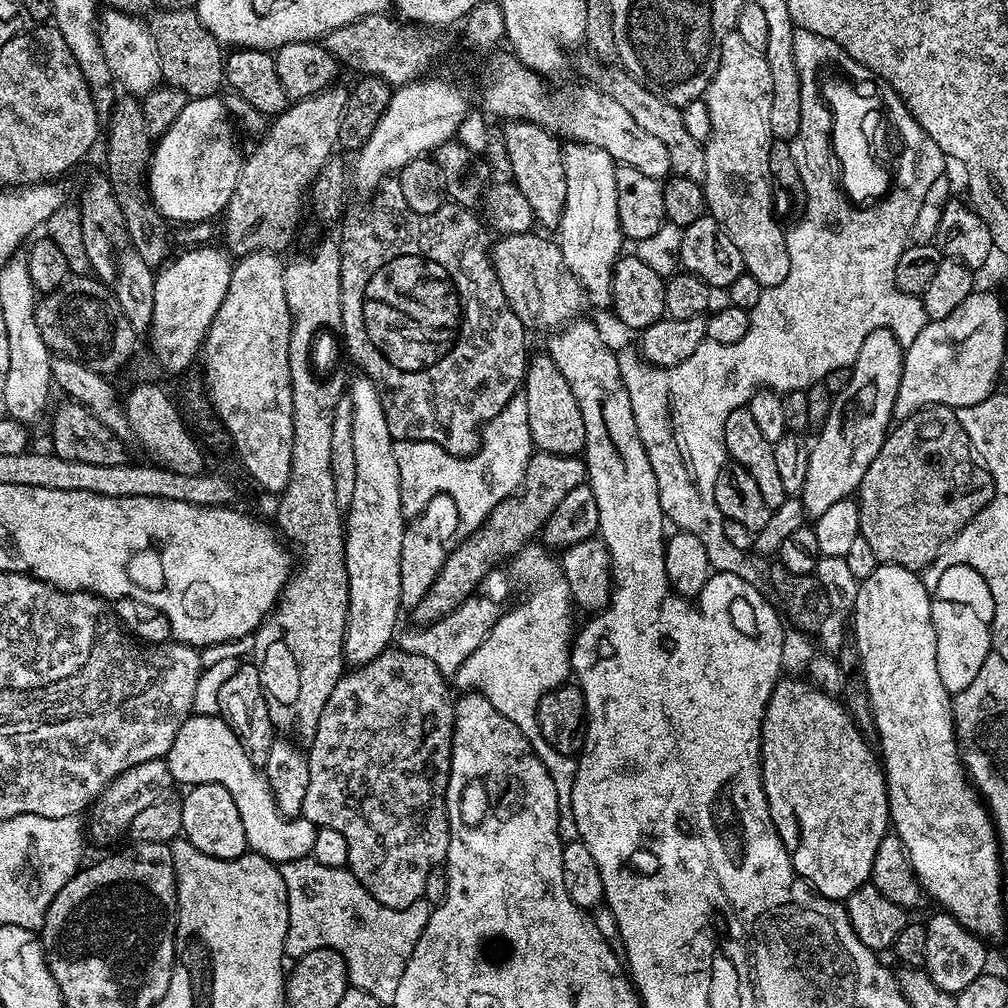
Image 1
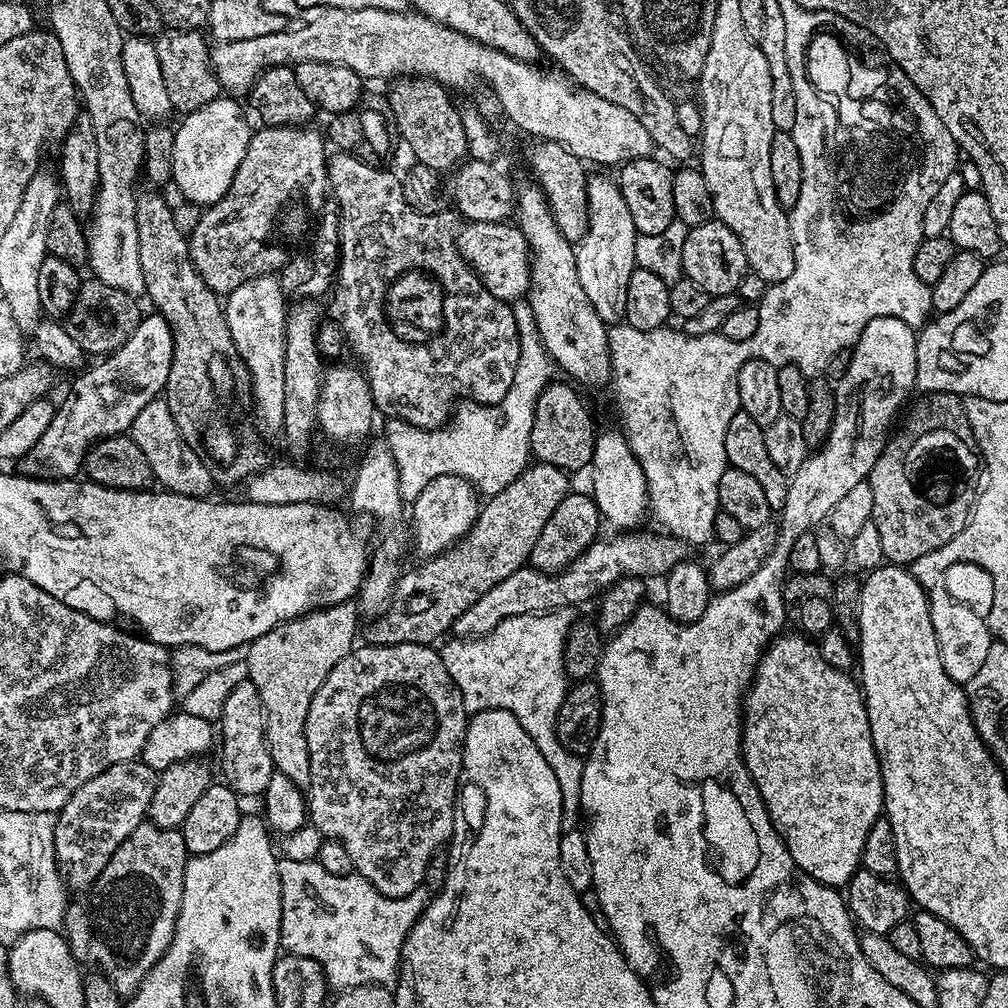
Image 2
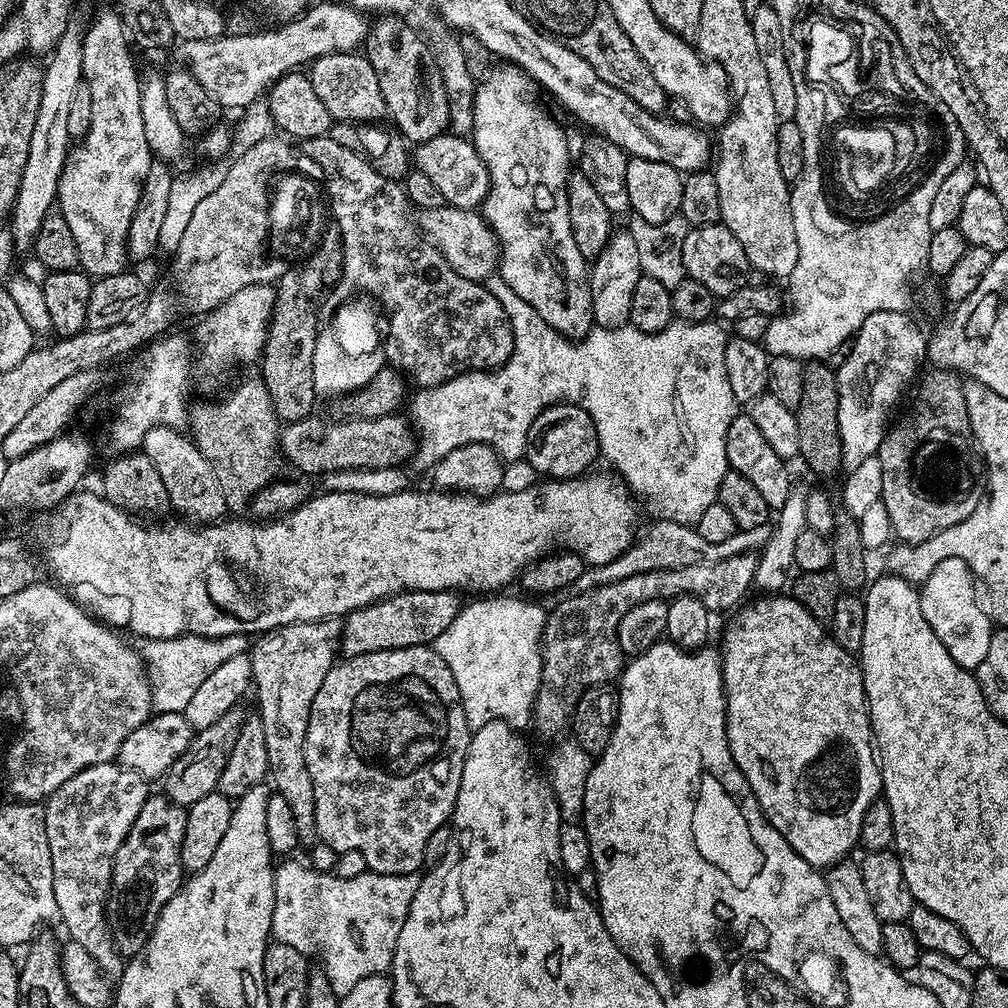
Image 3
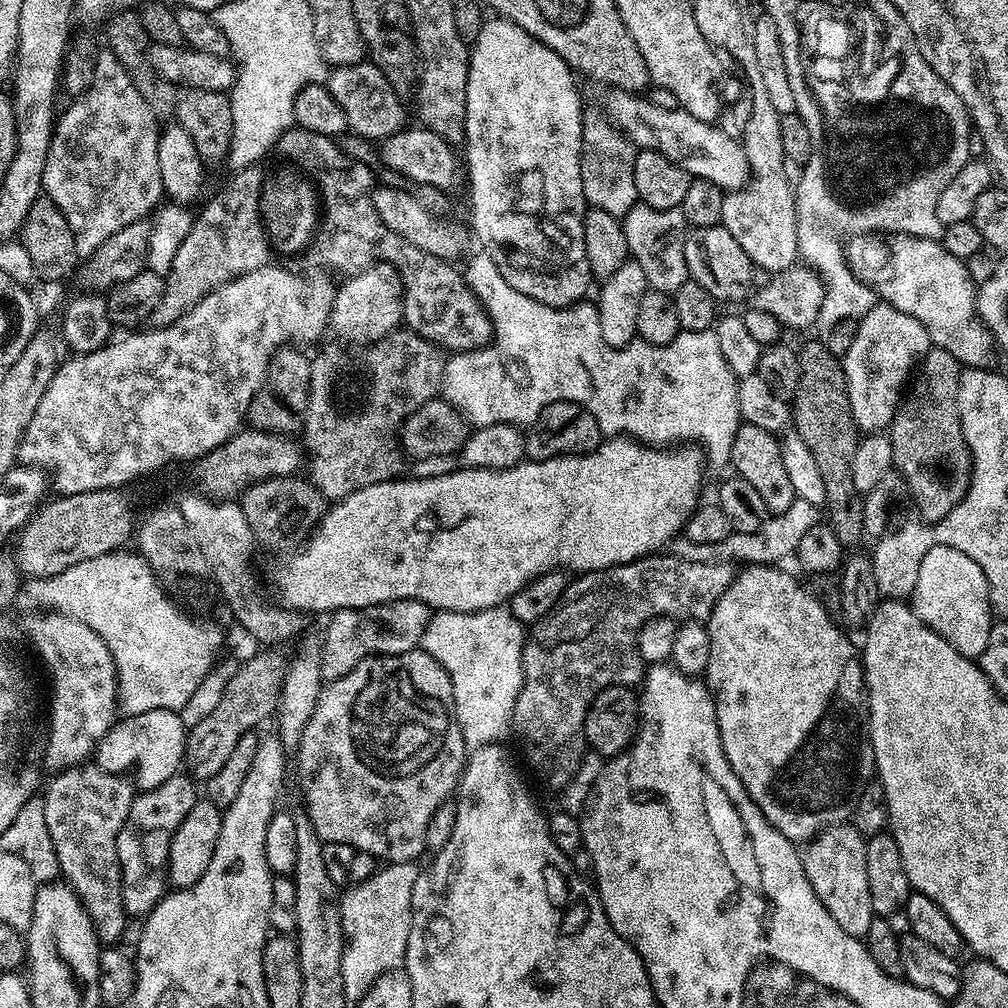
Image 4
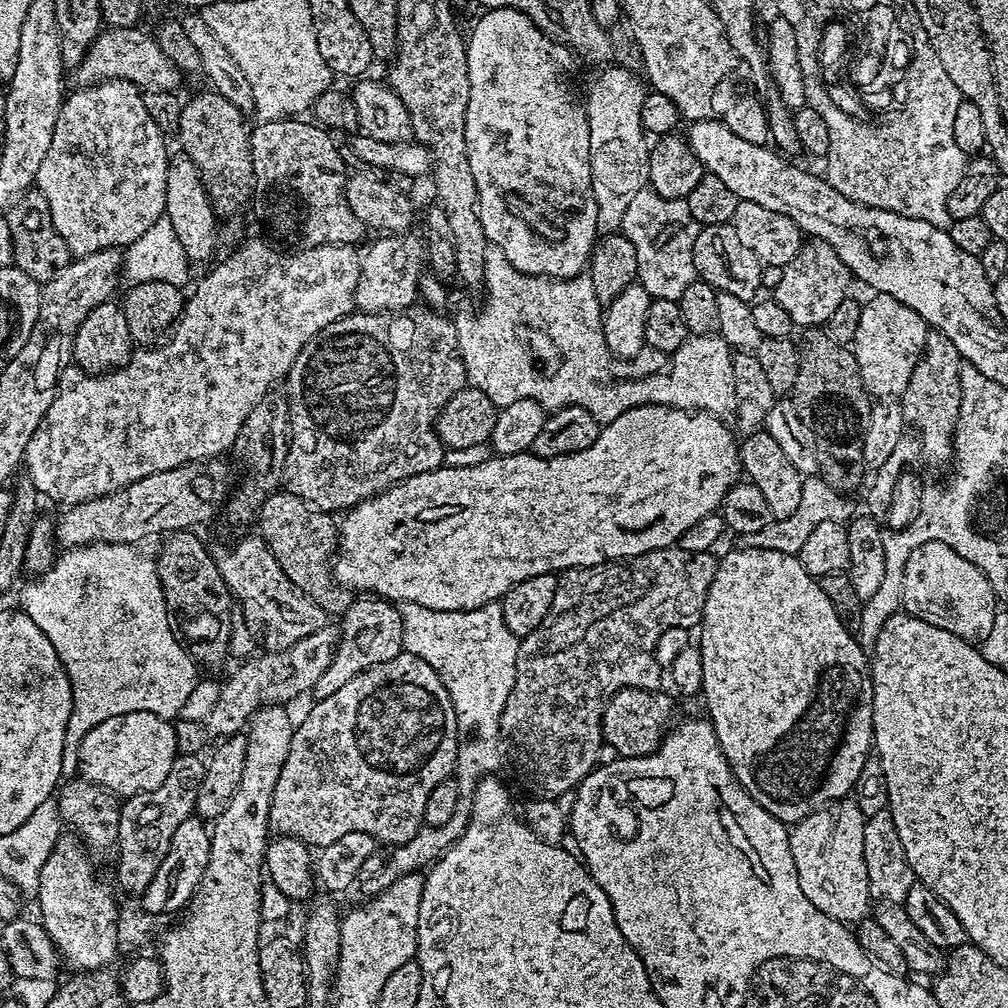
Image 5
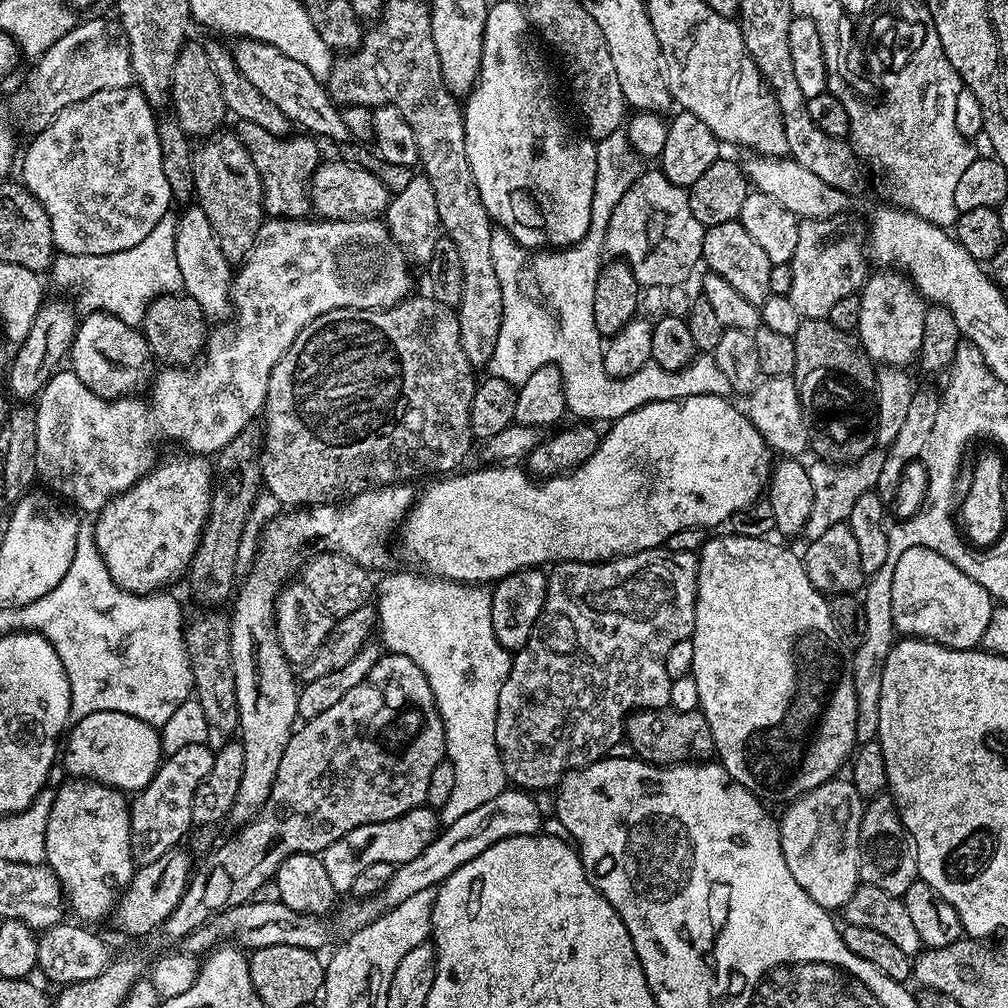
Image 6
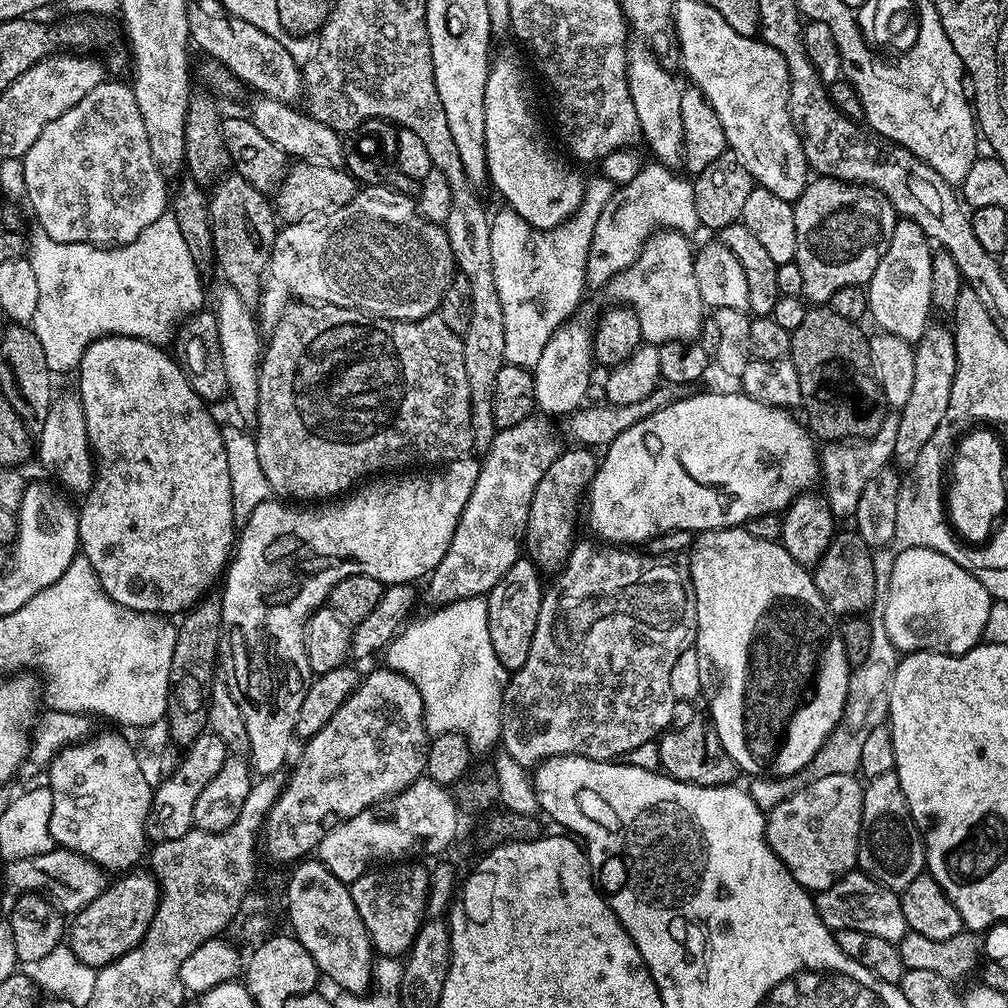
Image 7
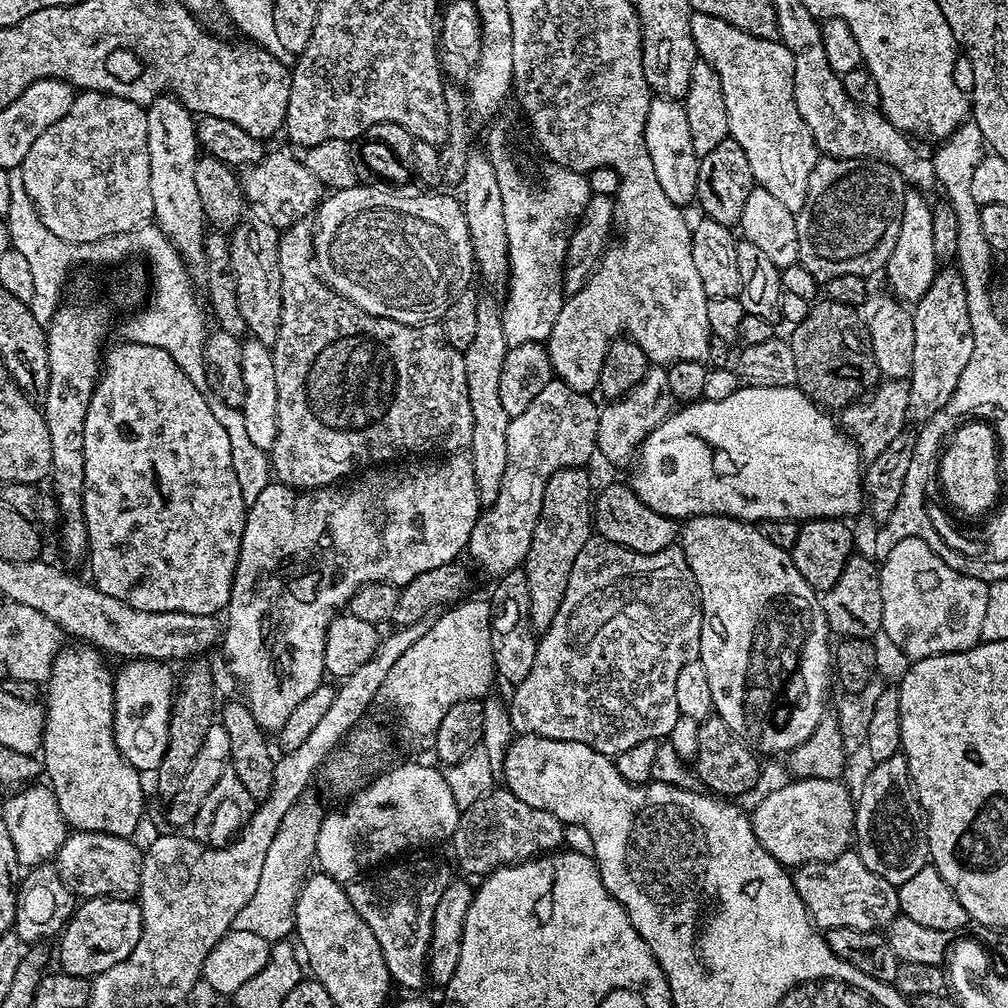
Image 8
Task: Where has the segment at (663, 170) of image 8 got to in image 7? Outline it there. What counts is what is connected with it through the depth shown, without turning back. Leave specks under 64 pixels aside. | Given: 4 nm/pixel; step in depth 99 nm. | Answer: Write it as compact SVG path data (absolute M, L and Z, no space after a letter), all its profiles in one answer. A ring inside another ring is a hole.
M636 42L628 49L628 85L630 98L634 98L634 110L640 123L639 135L644 136L655 159L665 168L676 170L684 159L684 135L682 134L682 84L671 76L669 69L656 59L655 54L643 43Z

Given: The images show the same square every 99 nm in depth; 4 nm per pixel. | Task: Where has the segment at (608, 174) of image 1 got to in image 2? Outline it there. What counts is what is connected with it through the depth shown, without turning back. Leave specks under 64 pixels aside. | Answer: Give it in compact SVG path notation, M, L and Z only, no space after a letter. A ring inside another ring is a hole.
M608 176L588 177L588 229L580 243L575 245L578 282L590 298L598 318L605 326L615 326L623 321L626 314L626 286L630 283L630 274L637 268L636 263L636 227L634 218L630 218L630 209L626 207L626 198L622 198L619 183Z

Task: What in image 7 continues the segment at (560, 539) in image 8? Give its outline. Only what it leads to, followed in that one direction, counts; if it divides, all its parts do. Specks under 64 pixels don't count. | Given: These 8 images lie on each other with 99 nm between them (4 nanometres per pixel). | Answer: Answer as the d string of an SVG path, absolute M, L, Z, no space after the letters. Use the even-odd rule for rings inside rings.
M565 447L560 456L554 458L554 462L550 462L550 470L542 474L542 482L538 482L538 490L534 490L534 498L528 511L526 552L544 574L555 573L568 561L574 541L577 539L575 538L576 511L579 508L581 511L582 497L587 493L588 487L596 477L597 453L591 447L571 447Z

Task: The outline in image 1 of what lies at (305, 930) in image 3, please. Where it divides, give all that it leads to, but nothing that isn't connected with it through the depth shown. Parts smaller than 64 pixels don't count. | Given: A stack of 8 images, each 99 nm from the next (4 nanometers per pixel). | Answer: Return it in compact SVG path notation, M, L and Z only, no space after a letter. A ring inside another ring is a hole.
M311 858L279 865L279 869L288 895L285 957L305 956L310 950L319 948L334 950L342 954L346 962L351 987L360 988L366 994L374 994L378 1002L391 1006L394 994L398 994L398 982L402 982L402 970L406 970L406 962L410 962L410 954L414 954L414 946L418 946L418 938L422 938L422 930L426 930L426 922L430 918L433 905L421 898L405 908L382 906L382 902L378 902L365 890L351 870L322 866Z

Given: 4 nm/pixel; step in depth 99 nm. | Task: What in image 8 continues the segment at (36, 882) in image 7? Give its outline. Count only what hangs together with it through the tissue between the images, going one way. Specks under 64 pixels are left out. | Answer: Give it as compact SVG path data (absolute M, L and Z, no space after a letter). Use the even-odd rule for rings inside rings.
M105 832L71 833L64 840L54 858L54 866L59 870L59 876L66 882L69 889L81 899L92 899L104 896L122 896L125 898L135 895L141 884L140 865L143 862L143 849L138 848L131 839L110 835Z

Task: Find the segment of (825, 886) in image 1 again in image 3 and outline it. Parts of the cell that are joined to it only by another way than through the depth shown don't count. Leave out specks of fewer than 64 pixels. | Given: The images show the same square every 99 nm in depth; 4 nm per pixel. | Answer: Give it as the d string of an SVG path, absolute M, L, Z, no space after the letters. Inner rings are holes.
M764 594L761 600L753 604L745 603L735 613L736 617L728 624L724 632L724 645L719 645L720 665L722 666L722 682L724 683L724 709L726 710L726 734L730 754L734 754L734 762L738 770L750 782L750 790L754 798L758 798L758 806L764 811L764 816L790 842L790 846L807 864L817 870L827 869L840 863L849 855L848 851L857 847L862 818L866 818L866 810L881 795L882 781L877 753L874 751L872 738L872 723L868 720L868 699L864 693L864 673L860 671L857 657L853 653L842 650L833 638L831 631L821 621L806 610L790 594Z

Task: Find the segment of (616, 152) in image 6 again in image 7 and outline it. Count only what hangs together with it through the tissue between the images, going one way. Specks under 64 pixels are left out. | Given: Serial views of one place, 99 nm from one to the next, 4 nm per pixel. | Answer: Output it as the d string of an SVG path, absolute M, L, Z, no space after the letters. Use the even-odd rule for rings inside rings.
M596 174L584 185L584 197L578 210L557 228L535 228L527 224L513 208L501 207L501 212L490 220L490 254L494 262L494 283L498 286L498 299L502 301L502 318L506 322L506 354L505 361L531 369L538 362L546 342L559 330L561 324L571 321L586 293L584 271L590 254L590 242L594 234L594 226L598 226L598 217L602 214L602 206L610 202L614 184L604 175Z

